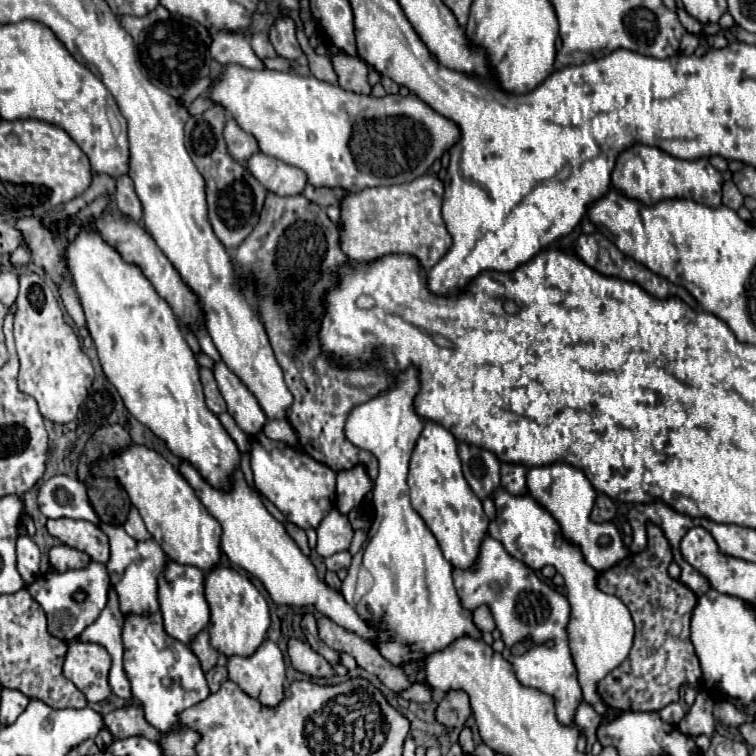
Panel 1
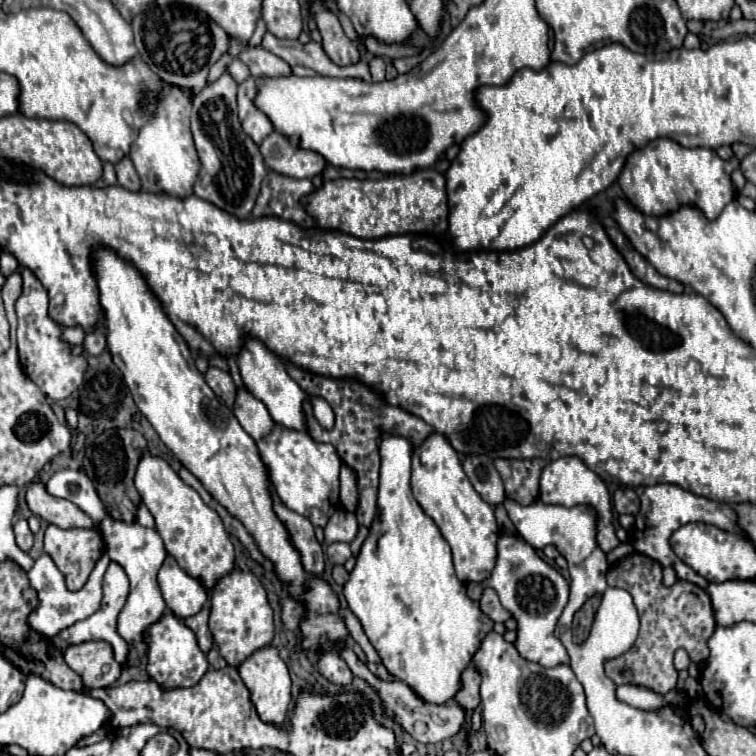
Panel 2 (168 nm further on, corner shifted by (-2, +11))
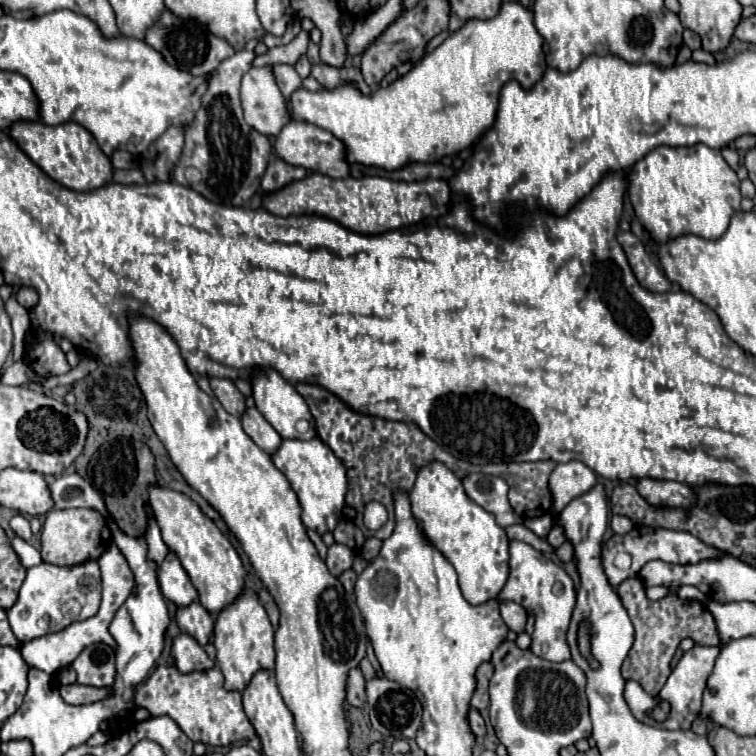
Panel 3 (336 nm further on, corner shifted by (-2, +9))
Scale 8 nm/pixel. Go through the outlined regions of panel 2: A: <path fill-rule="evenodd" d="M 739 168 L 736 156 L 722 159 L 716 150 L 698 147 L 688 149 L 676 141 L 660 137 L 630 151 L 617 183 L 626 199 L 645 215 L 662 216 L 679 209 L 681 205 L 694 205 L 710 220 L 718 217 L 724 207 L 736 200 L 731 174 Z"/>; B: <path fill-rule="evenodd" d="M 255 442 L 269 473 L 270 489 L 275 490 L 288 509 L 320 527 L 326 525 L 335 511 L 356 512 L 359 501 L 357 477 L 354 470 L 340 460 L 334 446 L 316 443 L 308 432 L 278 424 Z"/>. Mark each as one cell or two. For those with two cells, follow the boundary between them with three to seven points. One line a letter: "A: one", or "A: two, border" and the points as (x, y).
A: one
B: two, border (342, 463), (338, 472), (338, 499), (342, 508)

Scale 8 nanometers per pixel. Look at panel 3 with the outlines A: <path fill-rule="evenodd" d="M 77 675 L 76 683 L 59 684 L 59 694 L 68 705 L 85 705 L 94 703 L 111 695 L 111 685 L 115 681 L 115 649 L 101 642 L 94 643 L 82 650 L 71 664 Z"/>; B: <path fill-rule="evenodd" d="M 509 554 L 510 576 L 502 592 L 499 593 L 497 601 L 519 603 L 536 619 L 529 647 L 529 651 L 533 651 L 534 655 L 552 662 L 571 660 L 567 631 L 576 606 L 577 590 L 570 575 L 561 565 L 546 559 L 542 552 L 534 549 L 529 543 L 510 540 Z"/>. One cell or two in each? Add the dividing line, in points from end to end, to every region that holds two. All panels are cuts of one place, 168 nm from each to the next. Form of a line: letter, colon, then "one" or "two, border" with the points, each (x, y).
A: two, border (76, 683), (80, 682), (96, 687), (110, 687)
B: one

